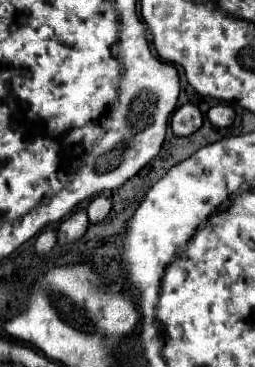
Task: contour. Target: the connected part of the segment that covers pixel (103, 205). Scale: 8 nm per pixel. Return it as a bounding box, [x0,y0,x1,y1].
[87,196,111,224]

